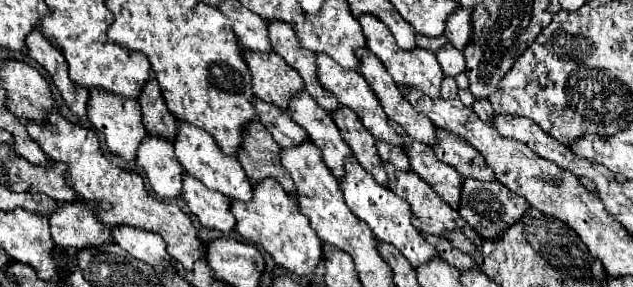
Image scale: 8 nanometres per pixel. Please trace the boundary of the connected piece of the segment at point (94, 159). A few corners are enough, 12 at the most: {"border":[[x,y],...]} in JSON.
{"border":[[57,110],[29,136],[107,226],[153,230],[185,270],[203,258],[191,218],[111,164],[97,134]]}

